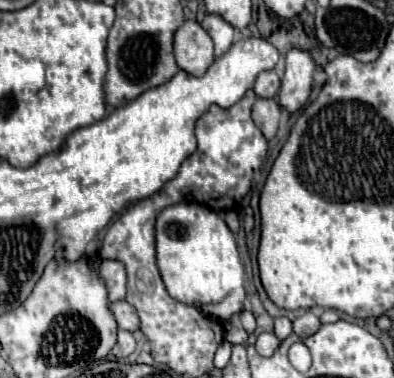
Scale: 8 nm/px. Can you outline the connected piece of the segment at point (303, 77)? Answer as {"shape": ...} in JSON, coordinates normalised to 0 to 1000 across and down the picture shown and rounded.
{"shape":[[[734,132],[723,153],[723,201],[713,212],[713,238],[703,270],[734,302],[754,296],[774,280],[789,254],[789,212],[794,212],[799,169],[789,148],[769,132]]]}

